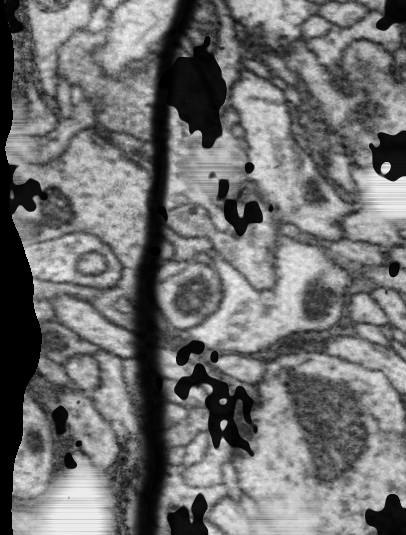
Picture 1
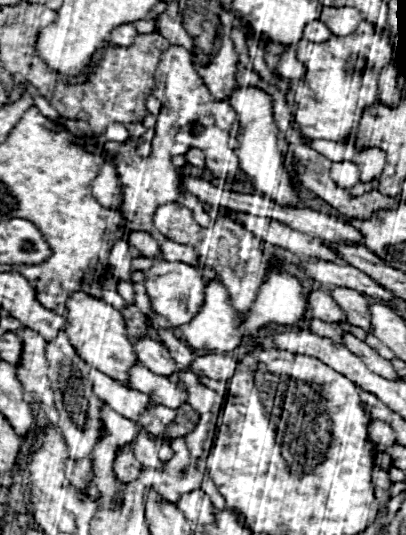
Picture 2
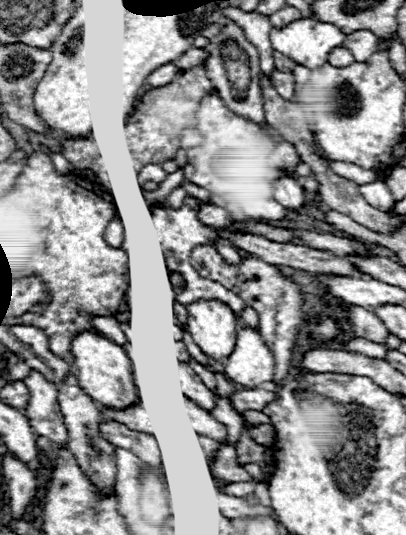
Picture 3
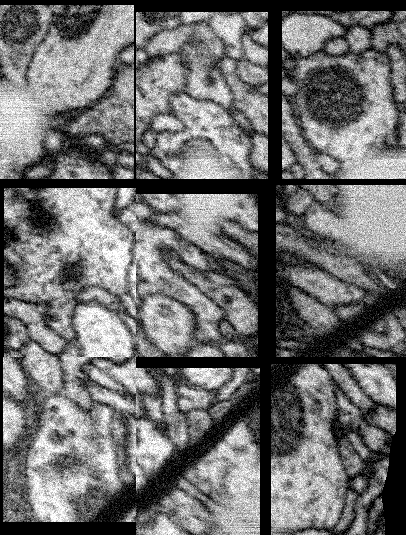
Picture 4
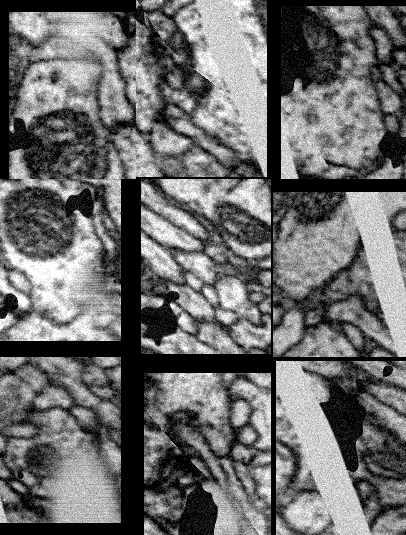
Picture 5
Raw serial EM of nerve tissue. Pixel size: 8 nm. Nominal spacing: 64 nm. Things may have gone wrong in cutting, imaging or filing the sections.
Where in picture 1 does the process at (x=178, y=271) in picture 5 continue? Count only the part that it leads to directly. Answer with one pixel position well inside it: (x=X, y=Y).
(x=364, y=309)

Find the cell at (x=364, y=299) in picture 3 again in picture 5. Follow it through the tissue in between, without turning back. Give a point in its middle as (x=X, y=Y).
(x=159, y=228)

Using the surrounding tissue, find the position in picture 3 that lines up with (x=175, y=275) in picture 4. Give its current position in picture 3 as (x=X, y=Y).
(x=211, y=279)

